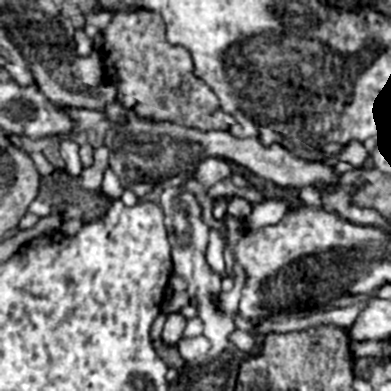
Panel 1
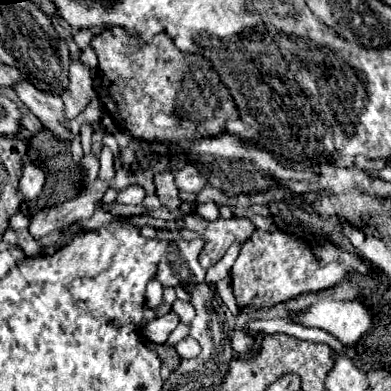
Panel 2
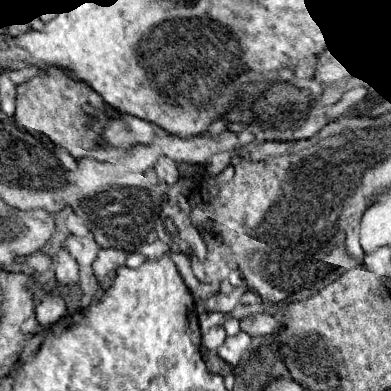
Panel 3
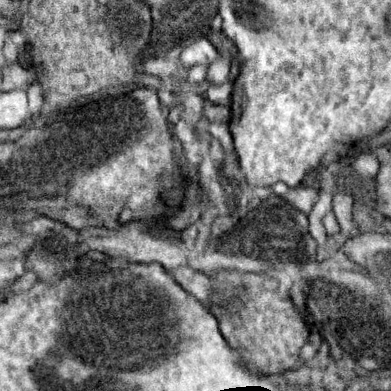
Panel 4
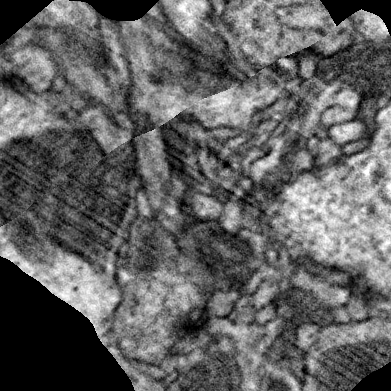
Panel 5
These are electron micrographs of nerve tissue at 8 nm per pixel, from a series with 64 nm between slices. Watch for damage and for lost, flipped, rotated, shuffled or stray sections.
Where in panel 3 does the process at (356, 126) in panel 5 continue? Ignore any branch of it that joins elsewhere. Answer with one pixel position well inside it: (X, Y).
(215, 336)

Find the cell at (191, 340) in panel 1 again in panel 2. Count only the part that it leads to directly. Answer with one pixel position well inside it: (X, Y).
(189, 348)

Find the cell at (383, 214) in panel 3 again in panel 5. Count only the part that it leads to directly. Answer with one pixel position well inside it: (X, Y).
(186, 7)

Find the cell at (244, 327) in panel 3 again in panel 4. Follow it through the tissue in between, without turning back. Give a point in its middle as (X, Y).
(156, 66)

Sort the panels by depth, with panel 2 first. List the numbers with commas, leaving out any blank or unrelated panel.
2, 5, 1, 4, 3

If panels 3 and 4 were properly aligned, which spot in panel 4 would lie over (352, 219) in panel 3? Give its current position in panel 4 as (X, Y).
(30, 126)

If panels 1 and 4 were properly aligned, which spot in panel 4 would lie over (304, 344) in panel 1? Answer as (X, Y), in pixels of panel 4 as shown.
(88, 69)

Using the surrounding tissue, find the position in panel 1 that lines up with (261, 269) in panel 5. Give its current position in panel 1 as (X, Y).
(121, 177)

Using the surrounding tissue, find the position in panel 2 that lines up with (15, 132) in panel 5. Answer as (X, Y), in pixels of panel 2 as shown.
(374, 107)

